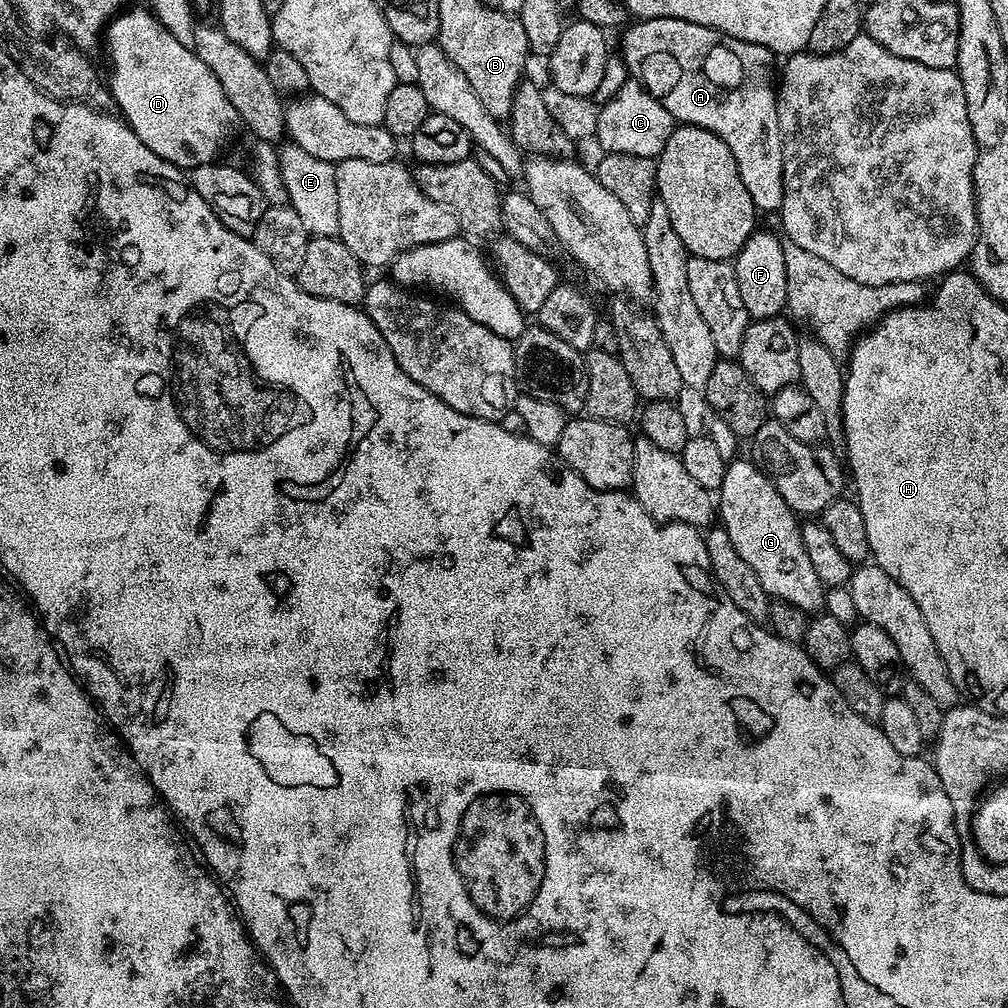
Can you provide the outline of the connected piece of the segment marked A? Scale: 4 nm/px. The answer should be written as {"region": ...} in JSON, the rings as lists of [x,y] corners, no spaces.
{"region":[[[678,18],[637,19],[623,29],[619,55],[623,57],[631,79],[636,80],[666,110],[670,110],[673,121],[693,124],[702,130],[710,130],[730,146],[734,162],[738,162],[738,174],[750,193],[757,213],[779,213],[784,189],[784,163],[782,162],[782,134],[778,130],[778,106],[774,76],[772,80],[772,60],[774,53],[769,48],[759,49],[760,68],[748,68],[752,56],[750,46],[738,38],[730,38],[713,28],[698,26]]]}

